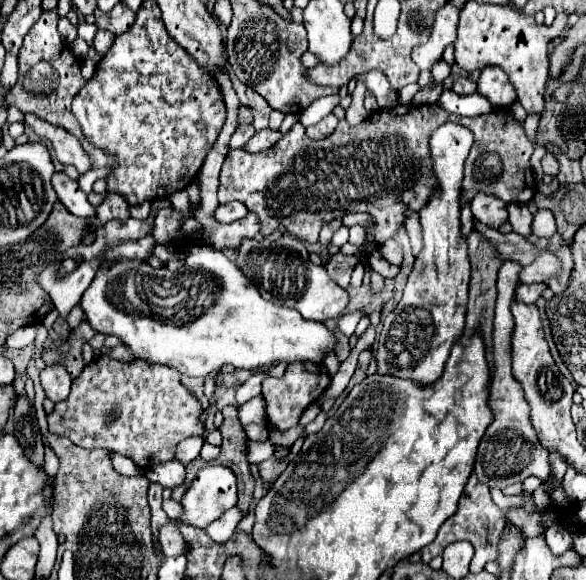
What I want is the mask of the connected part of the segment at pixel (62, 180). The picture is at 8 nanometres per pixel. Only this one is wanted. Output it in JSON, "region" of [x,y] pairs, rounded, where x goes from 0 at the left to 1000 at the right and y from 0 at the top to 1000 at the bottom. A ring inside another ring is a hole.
{"region":[[[94,298],[94,302],[90,302],[90,322],[94,322],[94,329],[97,329],[101,347],[104,347],[121,367],[128,367],[128,371],[145,371],[148,378],[155,378],[155,381],[152,381],[155,398],[152,398],[152,405],[145,405],[145,412],[142,412],[142,419],[155,419],[155,416],[159,416],[159,402],[162,402],[162,384],[159,384],[159,367],[162,367],[162,360],[152,353],[148,336],[138,329],[135,316],[125,312],[125,309],[118,309],[111,298]]]}

